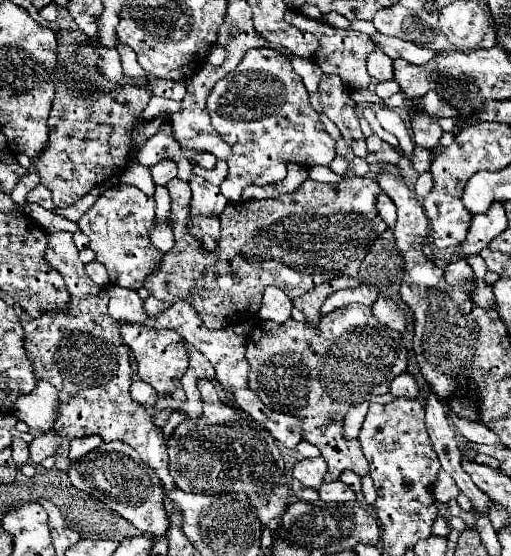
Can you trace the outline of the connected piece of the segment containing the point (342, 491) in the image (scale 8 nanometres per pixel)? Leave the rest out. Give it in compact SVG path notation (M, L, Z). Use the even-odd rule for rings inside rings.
M332 481L320 487L320 499L328 503L348 503L356 499L356 493L342 481Z

